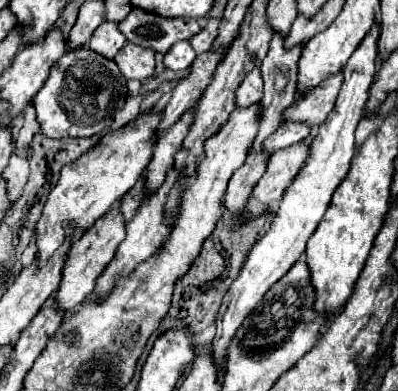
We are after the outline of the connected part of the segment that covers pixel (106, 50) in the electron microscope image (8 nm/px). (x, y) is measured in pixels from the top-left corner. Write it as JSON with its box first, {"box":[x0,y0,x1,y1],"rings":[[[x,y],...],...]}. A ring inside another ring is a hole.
{"box":[88,21,126,57],"rings":[[[104,21],[92,35],[88,47],[100,55],[106,55],[106,57],[114,57],[122,45],[126,43],[126,37],[122,35],[118,23],[114,21]]]}

